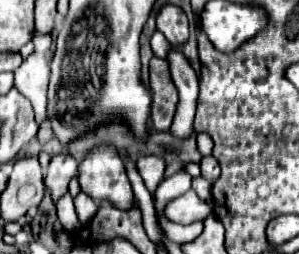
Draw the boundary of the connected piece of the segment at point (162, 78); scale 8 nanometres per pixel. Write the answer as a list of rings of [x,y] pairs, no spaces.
[[[153,56],[149,64],[149,86],[153,92],[153,128],[157,132],[167,132],[179,102],[179,94],[169,76],[167,62],[157,56]]]

